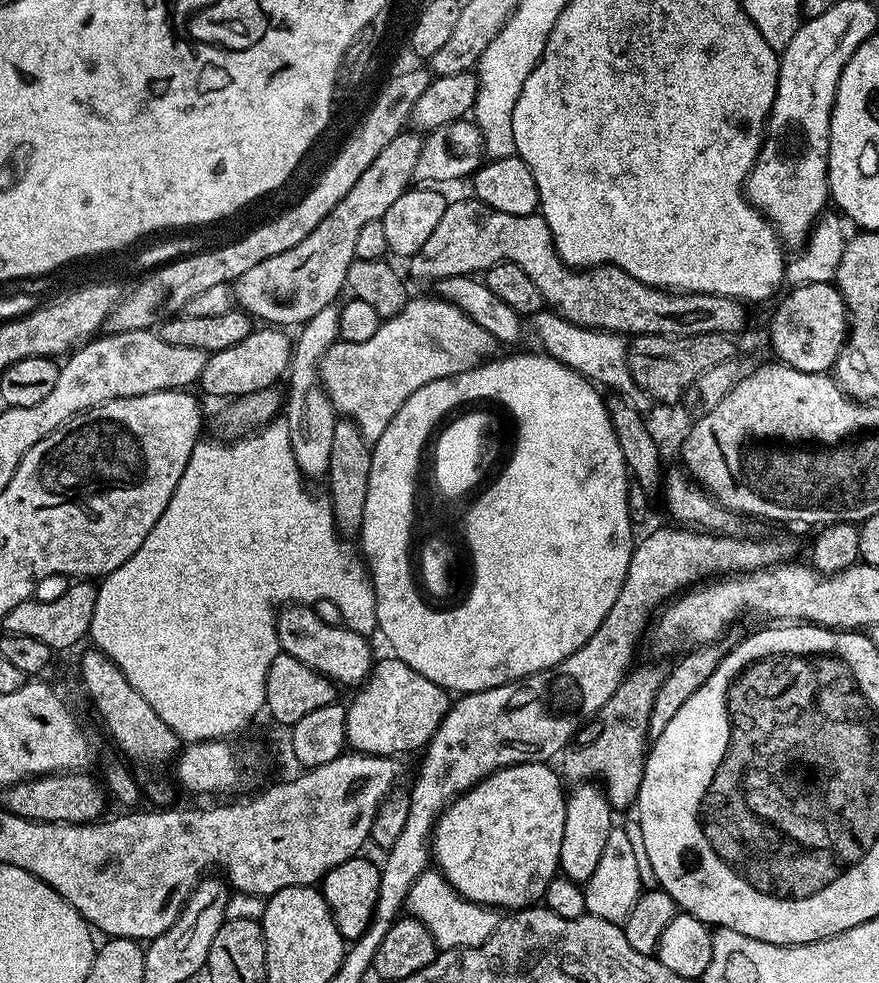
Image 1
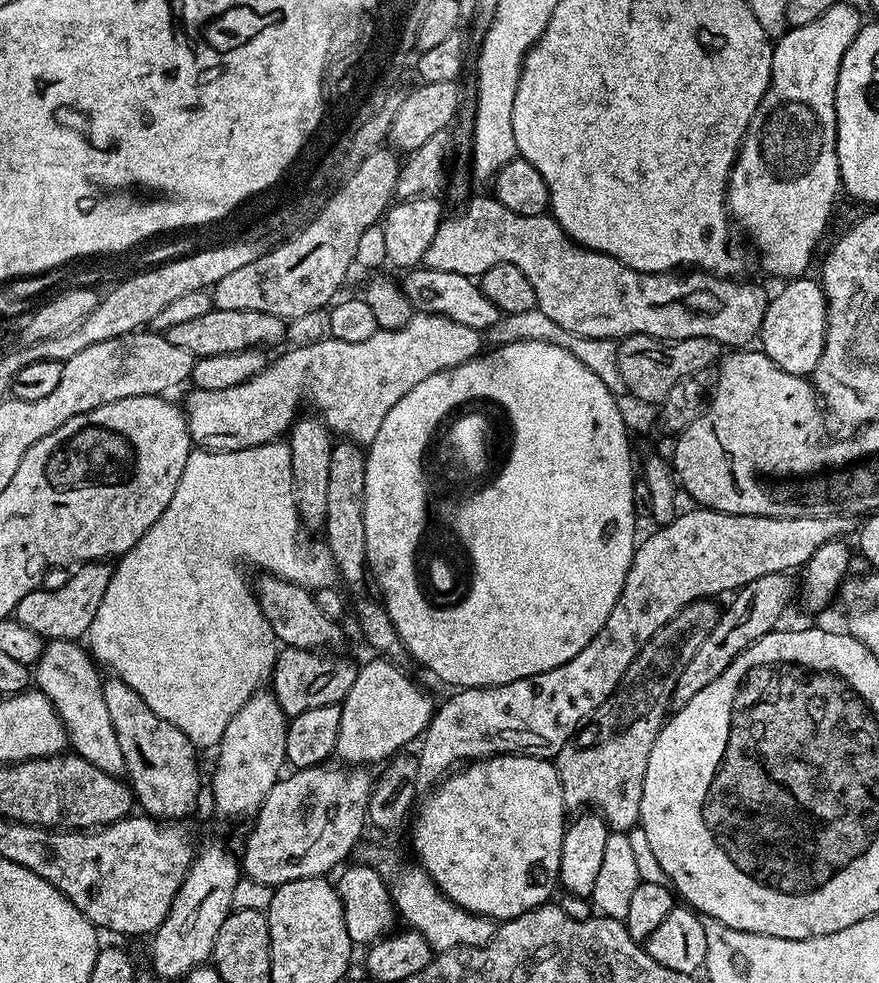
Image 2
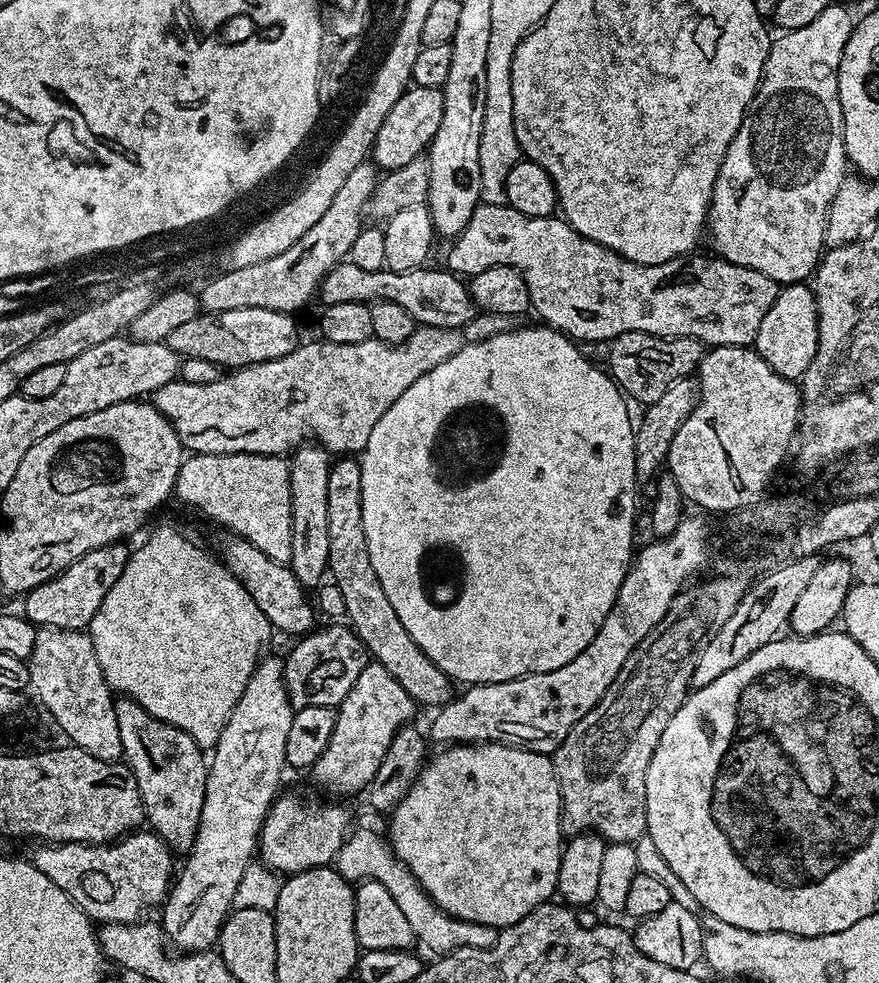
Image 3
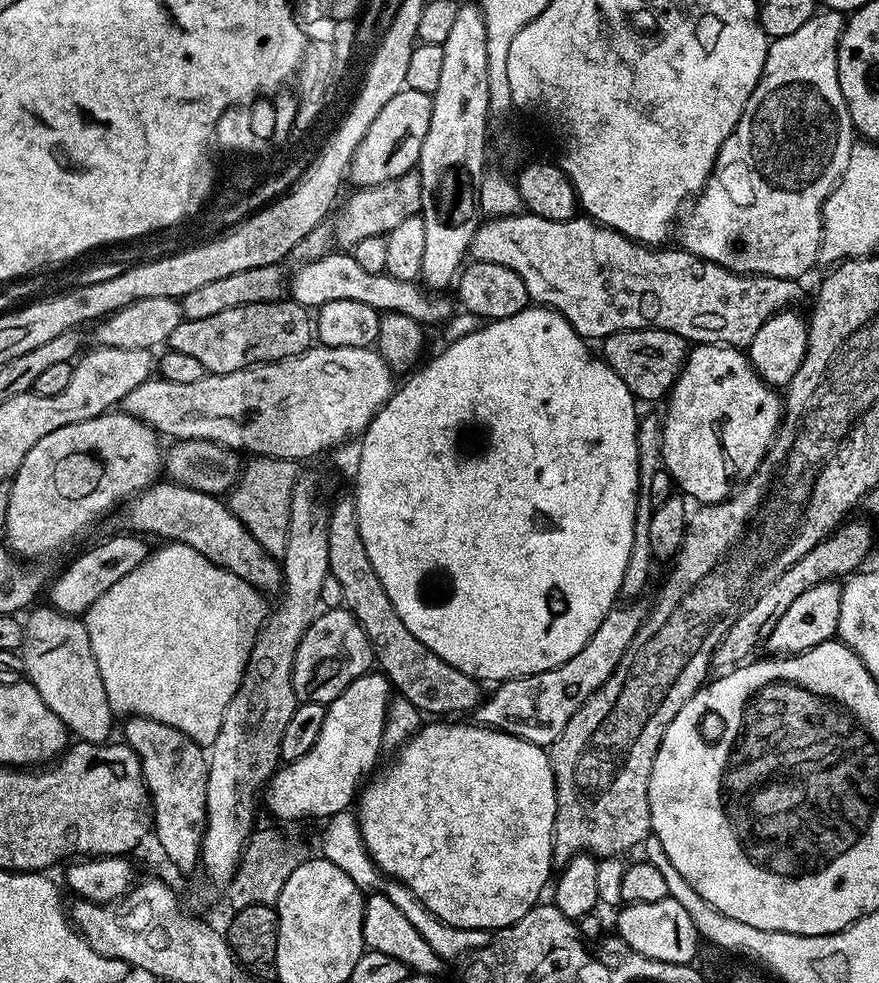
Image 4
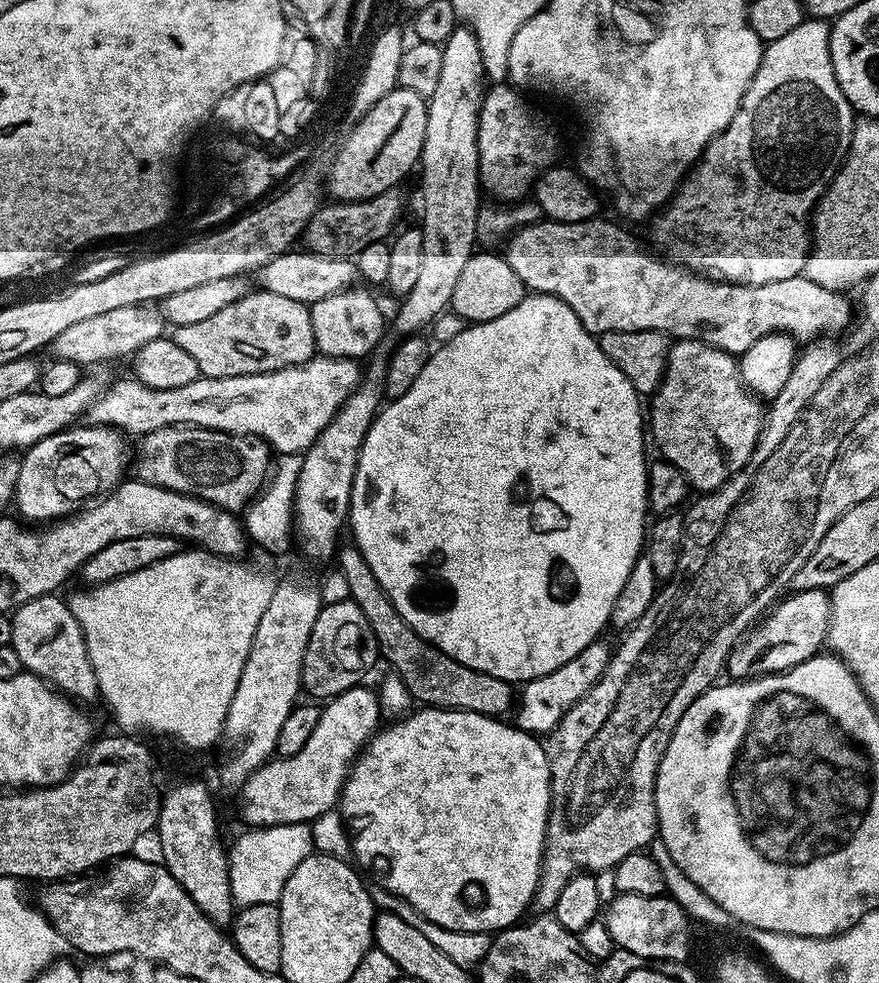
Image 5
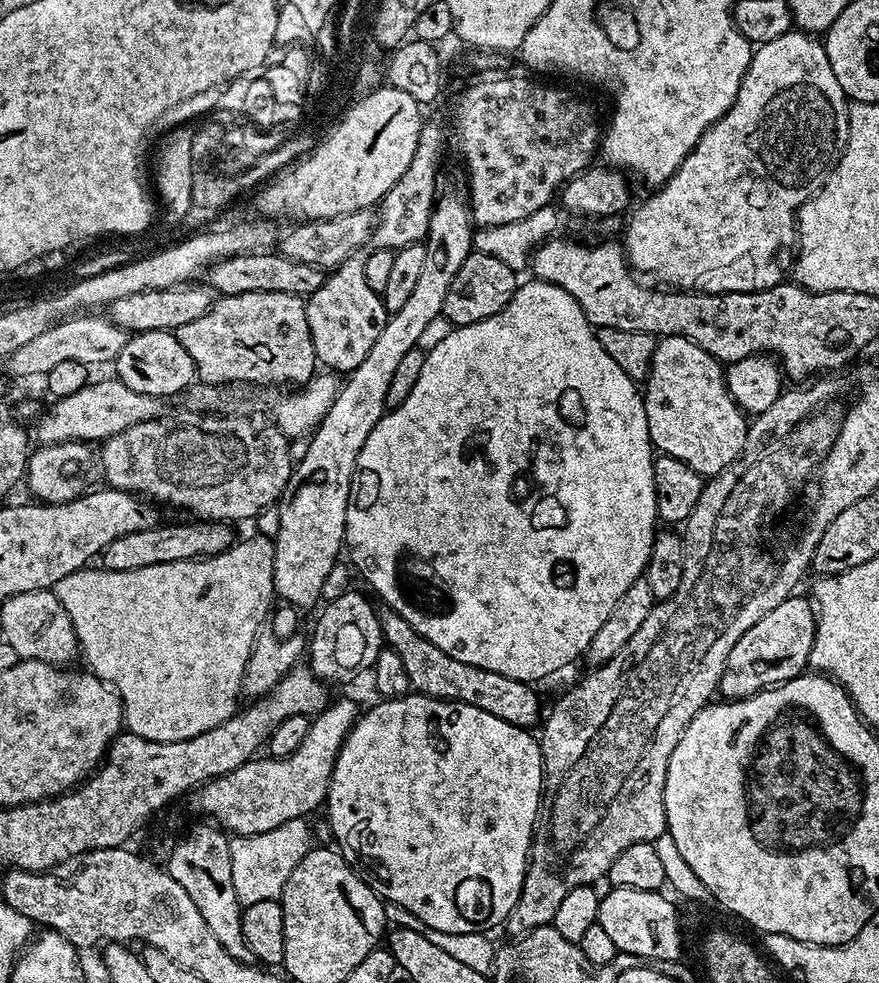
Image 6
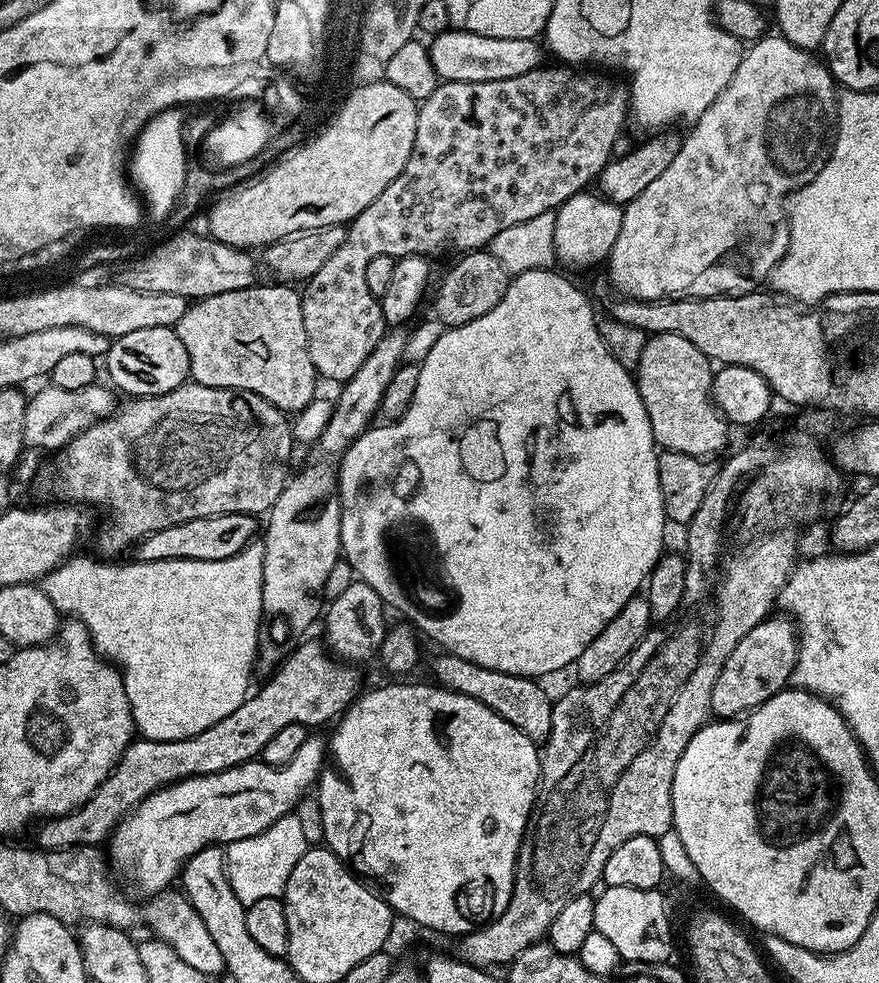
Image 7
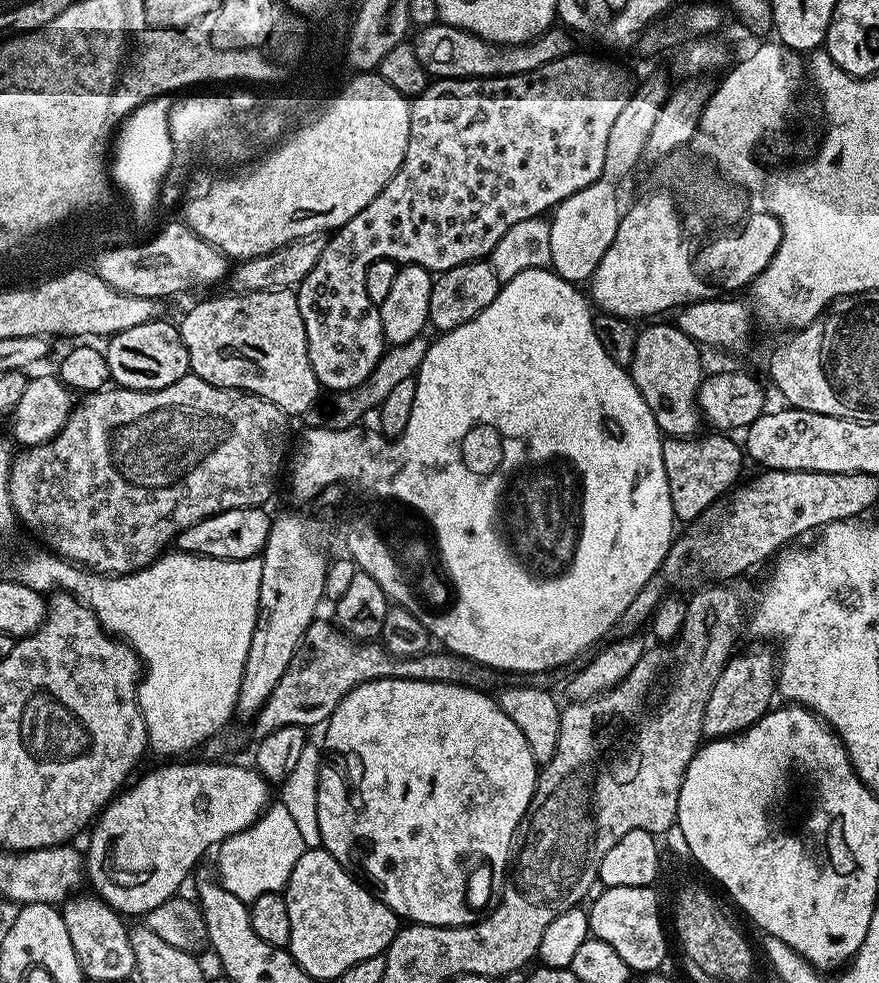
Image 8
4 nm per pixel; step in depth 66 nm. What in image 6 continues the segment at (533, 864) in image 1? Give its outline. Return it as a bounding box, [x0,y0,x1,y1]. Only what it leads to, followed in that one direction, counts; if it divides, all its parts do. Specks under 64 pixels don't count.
[326,694,544,934]

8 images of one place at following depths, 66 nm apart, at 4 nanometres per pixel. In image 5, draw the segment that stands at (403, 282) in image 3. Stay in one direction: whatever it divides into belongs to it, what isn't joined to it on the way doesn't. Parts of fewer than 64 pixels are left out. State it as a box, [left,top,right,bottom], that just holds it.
[254,250,357,306]

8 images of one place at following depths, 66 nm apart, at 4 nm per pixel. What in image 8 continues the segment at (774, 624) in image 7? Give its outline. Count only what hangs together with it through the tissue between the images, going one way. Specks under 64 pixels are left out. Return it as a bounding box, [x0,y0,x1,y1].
[702,647,778,740]

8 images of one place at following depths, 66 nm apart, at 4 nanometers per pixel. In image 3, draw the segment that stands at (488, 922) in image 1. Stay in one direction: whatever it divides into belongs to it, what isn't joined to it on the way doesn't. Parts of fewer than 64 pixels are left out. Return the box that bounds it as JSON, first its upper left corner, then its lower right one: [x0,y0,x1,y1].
[334,827,497,954]

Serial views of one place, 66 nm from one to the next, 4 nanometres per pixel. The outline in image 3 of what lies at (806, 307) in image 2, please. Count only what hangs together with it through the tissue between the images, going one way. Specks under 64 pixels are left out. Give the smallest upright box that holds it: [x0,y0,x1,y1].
[754,283,818,382]

